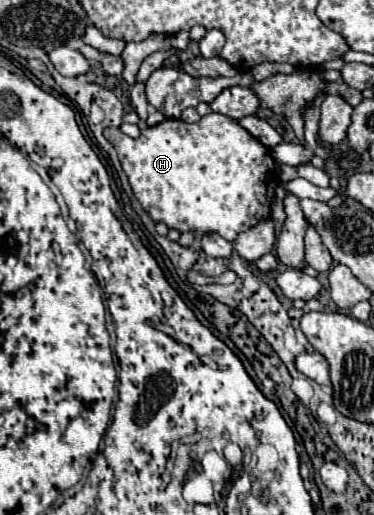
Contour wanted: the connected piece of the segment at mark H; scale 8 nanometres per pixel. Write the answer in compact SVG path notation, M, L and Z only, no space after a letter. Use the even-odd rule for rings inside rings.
M208 113L192 125L166 119L144 129L138 139L124 135L116 127L104 129L104 135L116 147L136 199L154 221L162 221L180 233L192 229L196 239L214 231L234 241L238 233L270 215L274 189L280 183L278 163L272 159L270 149L232 117Z

